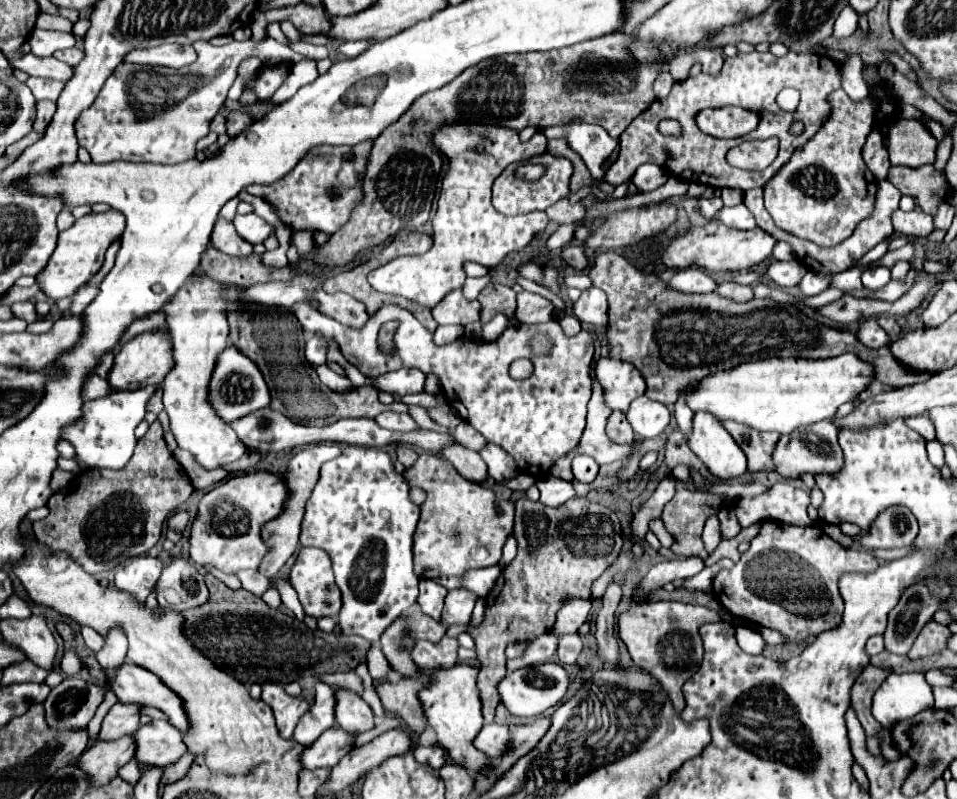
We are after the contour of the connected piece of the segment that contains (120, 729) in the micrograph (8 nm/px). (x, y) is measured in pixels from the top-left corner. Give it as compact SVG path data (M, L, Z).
M117 702L103 718L99 738L119 738L125 734L133 734L139 728L139 712L141 712L139 704Z

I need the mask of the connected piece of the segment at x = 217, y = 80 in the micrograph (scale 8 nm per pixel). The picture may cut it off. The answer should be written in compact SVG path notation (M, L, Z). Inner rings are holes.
M265 38L265 42L259 42L259 44L255 44L253 40L245 40L245 42L233 40L231 44L225 44L225 46L211 46L210 42L197 41L192 46L199 54L195 64L185 66L181 70L169 70L169 68L159 70L165 76L177 74L177 76L197 78L195 90L189 92L187 98L173 104L141 106L135 98L135 90L129 88L129 80L135 80L137 72L145 70L145 66L137 66L129 62L123 62L121 66L117 66L117 70L109 76L97 100L93 102L93 106L89 106L85 114L81 114L75 126L79 146L87 148L93 162L103 164L103 162L115 162L115 160L127 160L127 162L175 164L175 162L185 162L189 158L195 158L197 154L195 146L203 136L207 136L209 122L213 120L217 110L223 106L227 92L237 78L237 66L241 60L245 60L247 56L257 56L259 60L271 62L271 64L277 64L283 60L291 60L295 64L305 60L301 54L295 54L289 46L283 46L275 42L273 38ZM209 56L211 56L211 62L205 64Z

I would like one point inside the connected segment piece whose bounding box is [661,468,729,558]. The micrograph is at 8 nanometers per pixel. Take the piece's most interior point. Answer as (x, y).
(685, 520)

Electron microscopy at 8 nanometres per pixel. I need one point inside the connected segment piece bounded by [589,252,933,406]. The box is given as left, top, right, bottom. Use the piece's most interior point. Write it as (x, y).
(673, 338)

